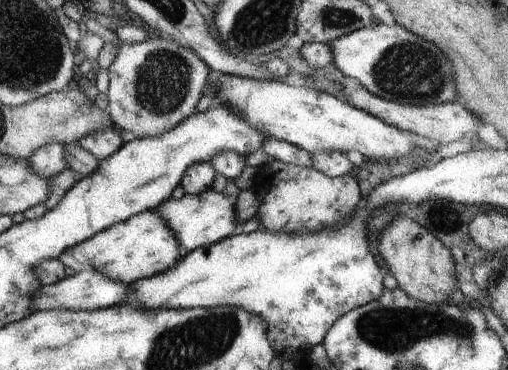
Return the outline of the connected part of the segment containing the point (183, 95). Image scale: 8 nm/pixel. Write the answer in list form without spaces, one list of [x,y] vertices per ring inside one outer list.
[[[152,34],[139,44],[119,43],[119,52],[108,68],[109,88],[107,93],[107,113],[115,129],[118,129],[125,140],[140,138],[157,138],[164,132],[177,126],[184,119],[195,113],[200,98],[210,87],[209,67],[192,51]]]

